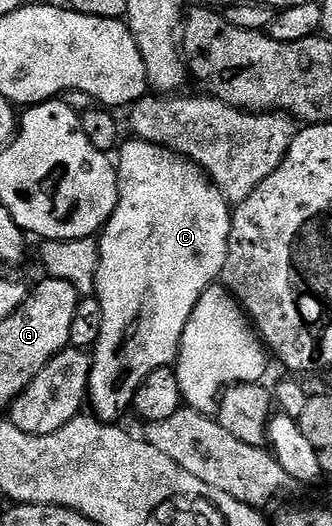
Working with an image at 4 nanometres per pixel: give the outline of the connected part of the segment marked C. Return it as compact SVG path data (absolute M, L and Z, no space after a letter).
M130 137L123 142L116 151L116 170L118 172L118 204L100 232L98 244L98 278L96 280L96 297L100 301L100 309L104 309L104 326L100 332L100 341L92 349L92 366L90 369L90 393L89 406L95 419L103 423L117 424L118 419L125 411L131 410L134 402L134 394L139 385L152 373L161 367L171 366L178 358L178 347L182 343L182 334L188 325L188 317L192 317L192 309L196 301L208 290L215 286L216 280L221 276L226 258L228 257L228 245L230 244L230 221L232 218L231 204L220 193L220 189L210 179L202 168L197 167L190 159L161 147L155 143L146 143L143 139Z

